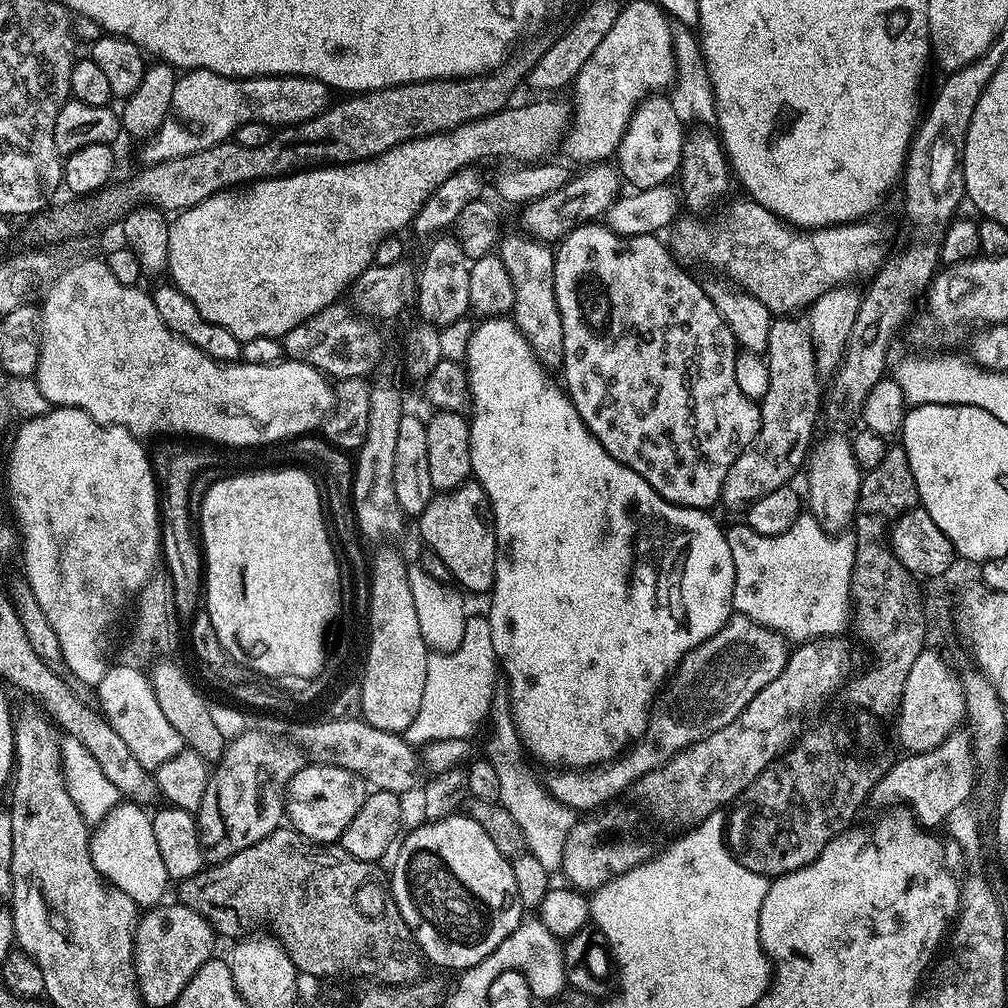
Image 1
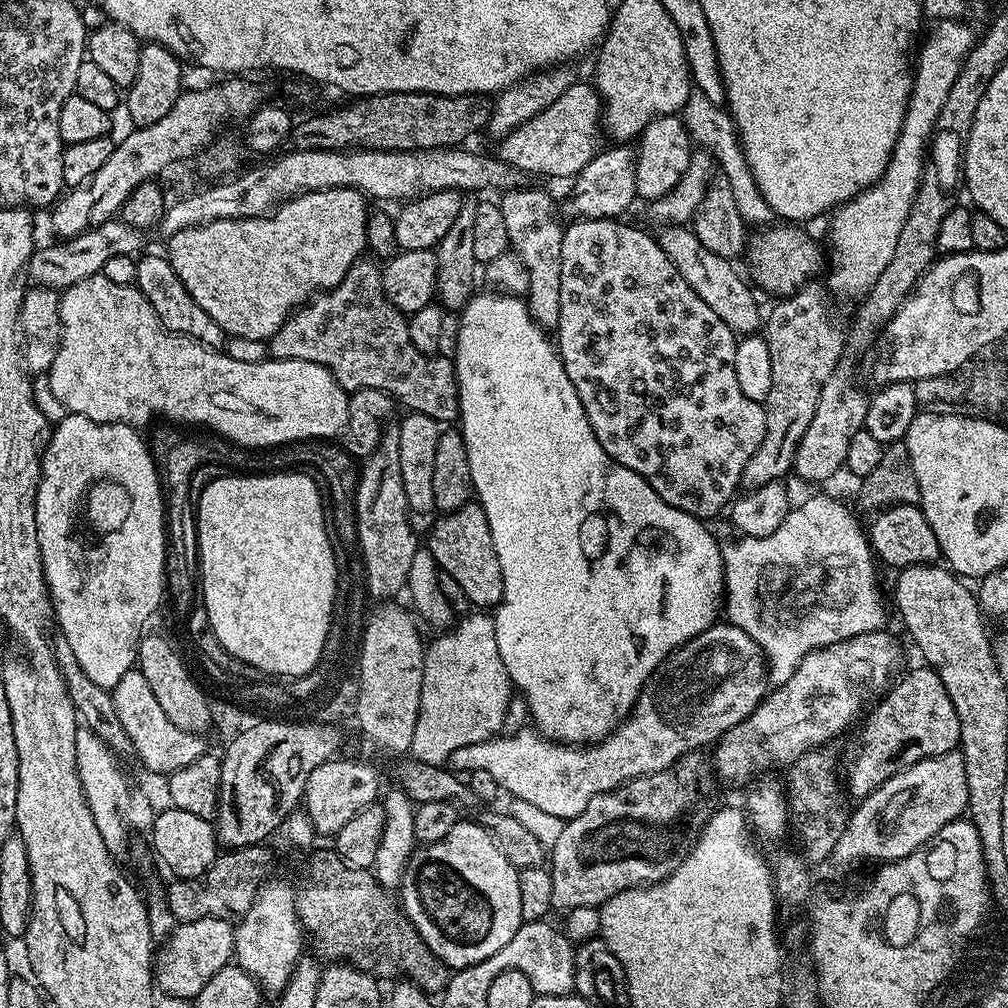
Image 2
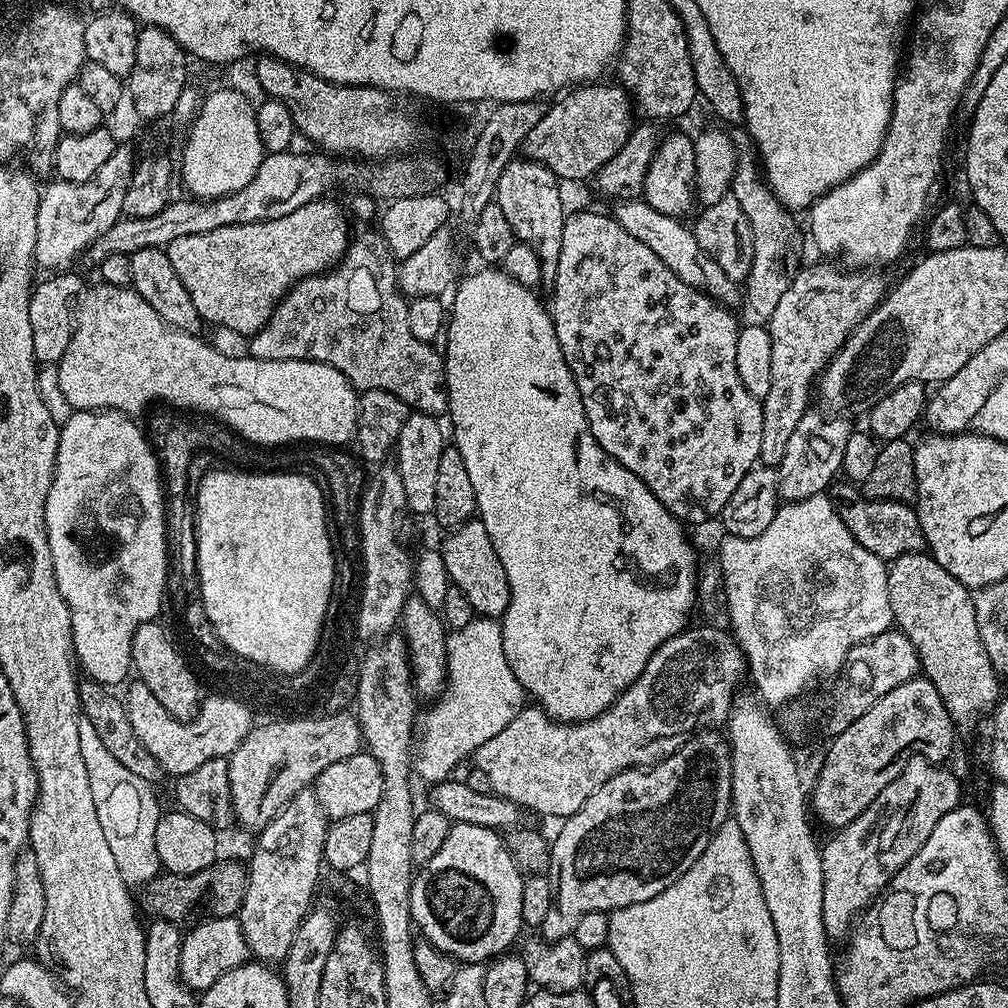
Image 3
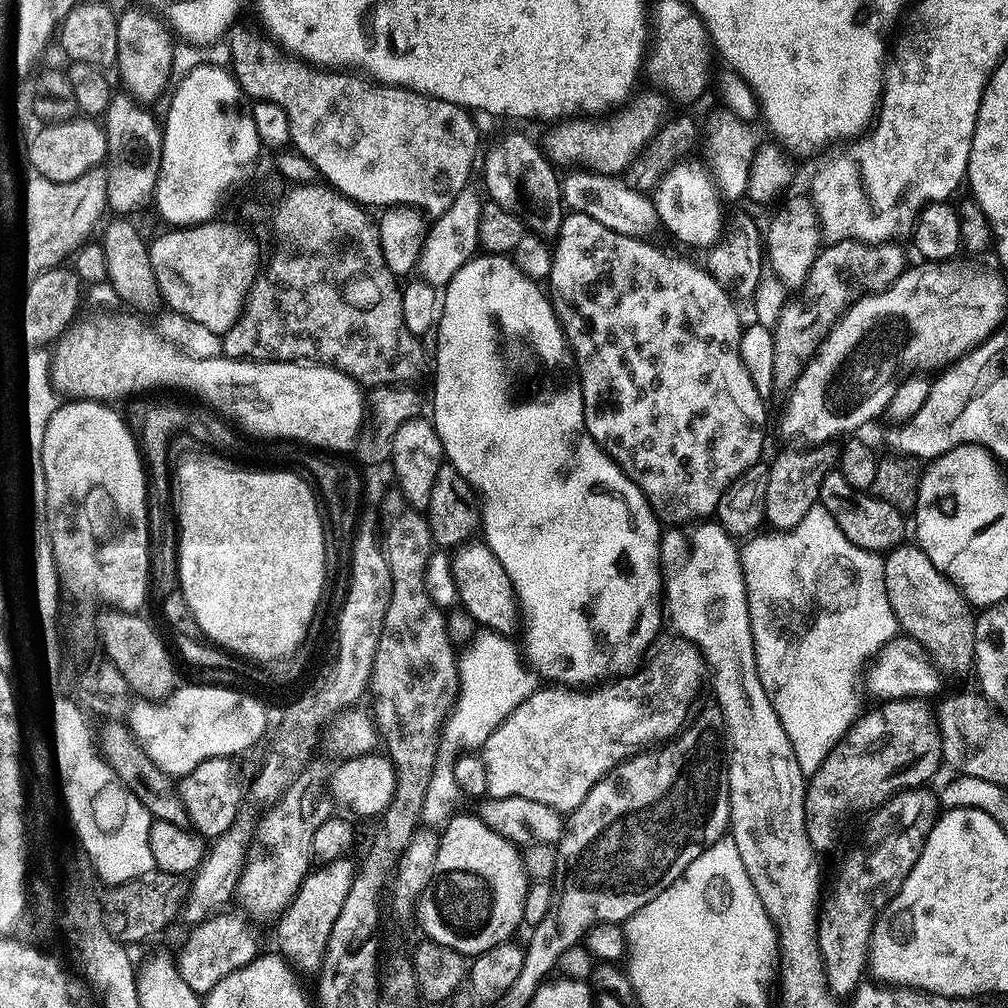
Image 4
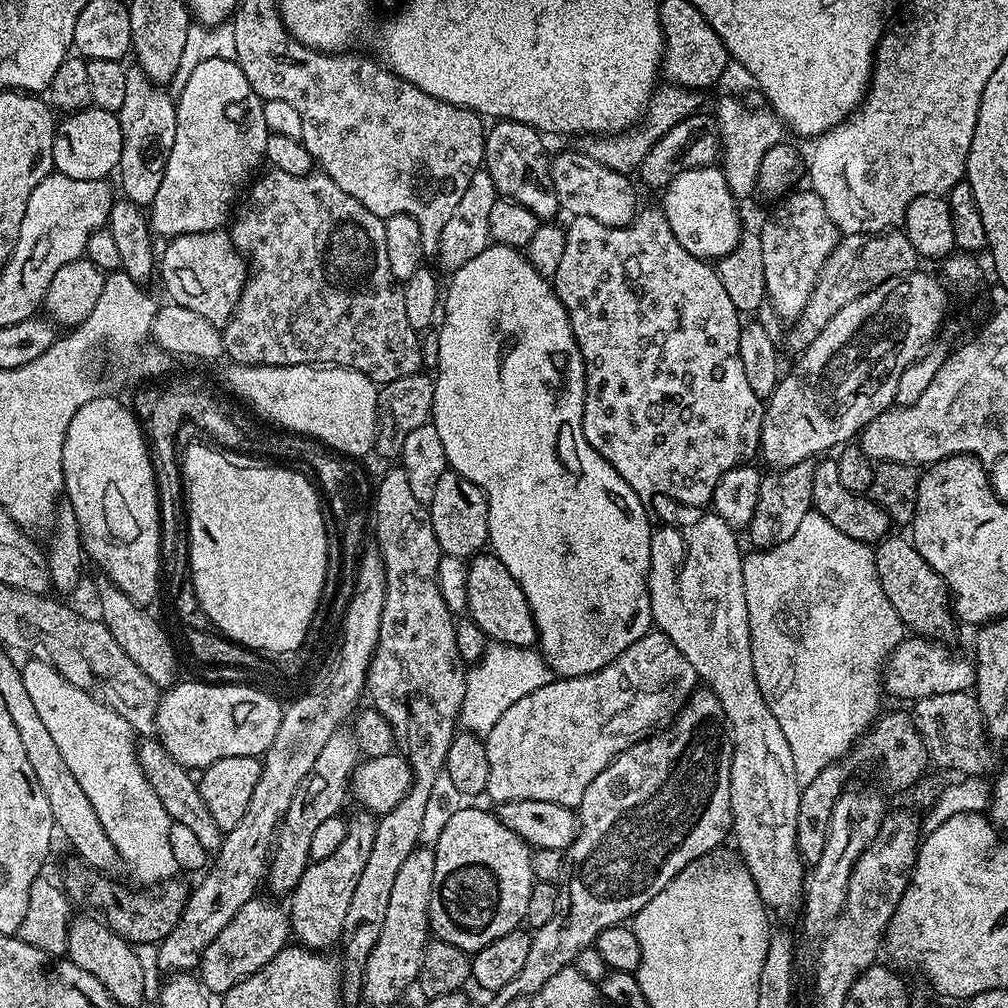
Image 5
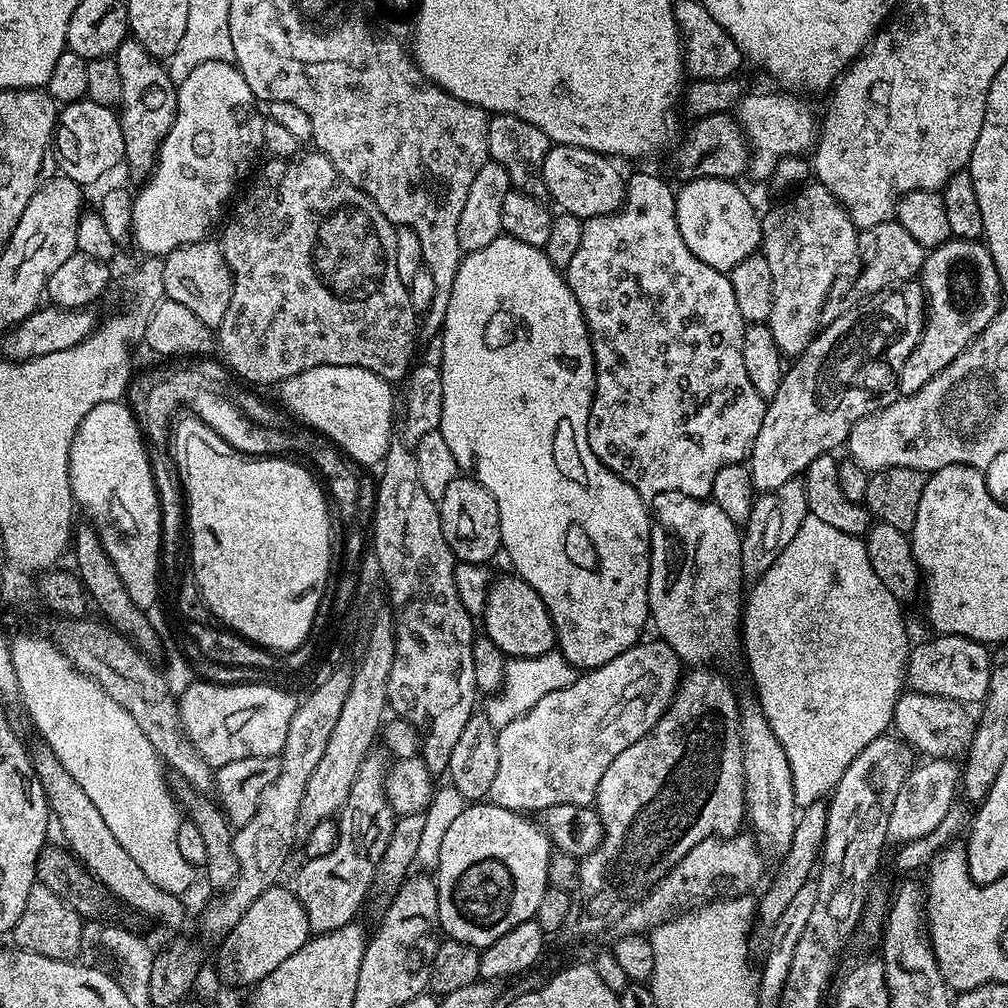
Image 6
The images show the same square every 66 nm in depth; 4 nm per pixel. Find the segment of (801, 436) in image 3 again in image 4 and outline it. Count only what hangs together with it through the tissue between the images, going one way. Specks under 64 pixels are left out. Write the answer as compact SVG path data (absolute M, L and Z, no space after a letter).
M800 446L788 448L776 456L776 461L768 464L768 481L764 499L764 519L773 529L792 528L802 520L806 510L810 510L820 499L822 478L833 471L838 464L838 452L832 446Z

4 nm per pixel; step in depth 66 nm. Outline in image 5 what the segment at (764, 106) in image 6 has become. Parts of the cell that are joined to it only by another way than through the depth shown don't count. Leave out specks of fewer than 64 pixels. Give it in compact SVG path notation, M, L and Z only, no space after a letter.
M724 94L724 97L716 104L714 127L720 137L722 171L732 195L737 198L752 196L756 186L759 163L771 147L785 139L786 125L779 120L775 112L767 107L743 108L733 95Z

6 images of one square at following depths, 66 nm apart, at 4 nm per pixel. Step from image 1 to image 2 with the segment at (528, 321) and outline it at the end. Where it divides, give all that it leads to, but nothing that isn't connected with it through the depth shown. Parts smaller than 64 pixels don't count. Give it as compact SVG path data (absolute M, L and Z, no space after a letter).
M521 186L512 188L499 197L502 218L506 218L508 246L526 266L528 313L545 330L555 330L562 302L562 238L564 228L556 221L552 196L540 188Z

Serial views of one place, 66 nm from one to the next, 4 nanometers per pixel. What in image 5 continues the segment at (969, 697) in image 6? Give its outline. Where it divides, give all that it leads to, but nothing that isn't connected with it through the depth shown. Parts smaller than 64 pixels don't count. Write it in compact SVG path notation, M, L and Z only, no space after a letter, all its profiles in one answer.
M915 634L900 641L900 645L888 654L888 662L882 669L882 688L892 696L915 702L932 695L967 692L976 683L973 661L955 656L945 645Z

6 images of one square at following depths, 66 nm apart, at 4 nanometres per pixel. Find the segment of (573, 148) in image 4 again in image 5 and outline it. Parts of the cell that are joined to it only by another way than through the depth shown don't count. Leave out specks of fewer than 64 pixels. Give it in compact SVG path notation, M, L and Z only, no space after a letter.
M664 86L659 89L658 94L653 95L647 109L648 124L633 126L619 134L584 134L579 137L579 151L585 156L594 158L602 166L606 166L615 172L632 174L639 169L641 162L646 158L646 154L674 126L685 116L694 116L701 111L701 93L694 88L678 88L675 86Z

